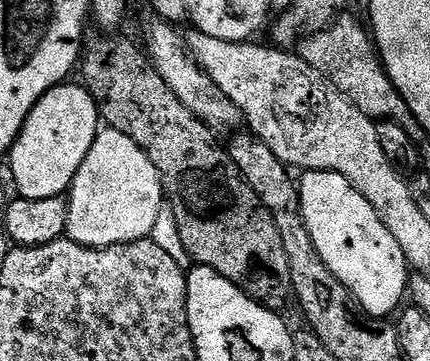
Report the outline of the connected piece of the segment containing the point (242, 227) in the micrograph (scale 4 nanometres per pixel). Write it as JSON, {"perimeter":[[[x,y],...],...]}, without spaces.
{"perimeter":[[[98,35],[94,42],[85,46],[80,58],[81,80],[98,104],[101,120],[109,128],[128,135],[152,159],[156,171],[162,177],[162,192],[182,214],[176,217],[178,231],[183,237],[184,247],[194,265],[212,267],[224,279],[258,301],[265,309],[282,311],[294,297],[292,271],[288,263],[288,251],[284,251],[284,239],[280,227],[276,227],[274,214],[259,199],[256,191],[245,181],[237,169],[225,144],[218,142],[219,134],[192,115],[184,103],[176,97],[172,87],[156,71],[153,61],[144,52],[141,44],[133,45],[122,35]]]}

